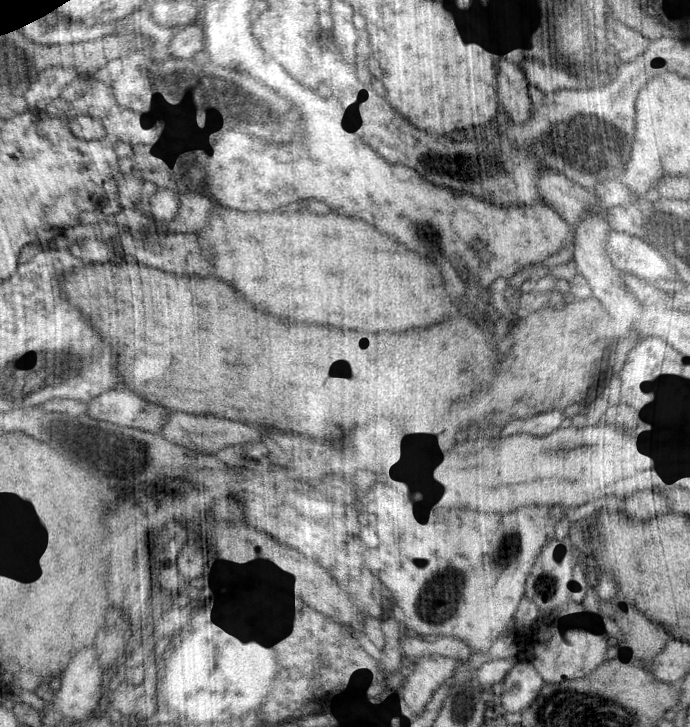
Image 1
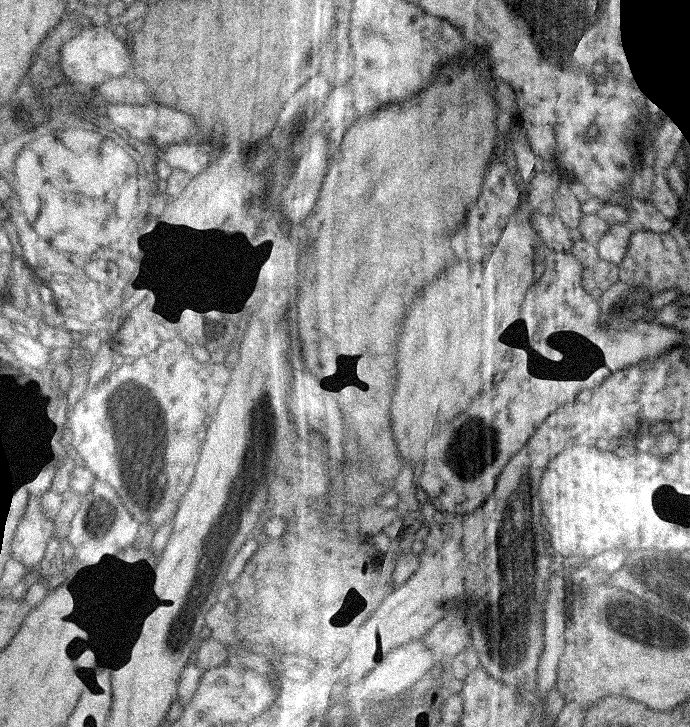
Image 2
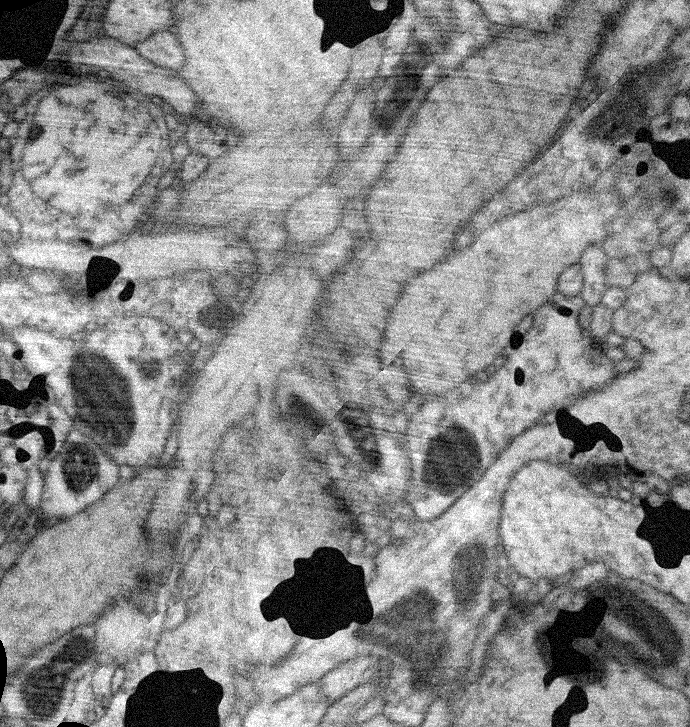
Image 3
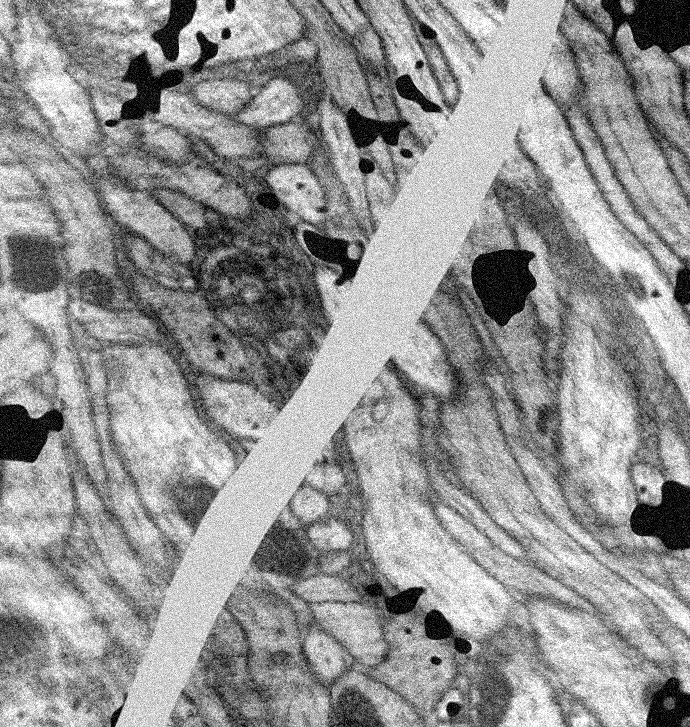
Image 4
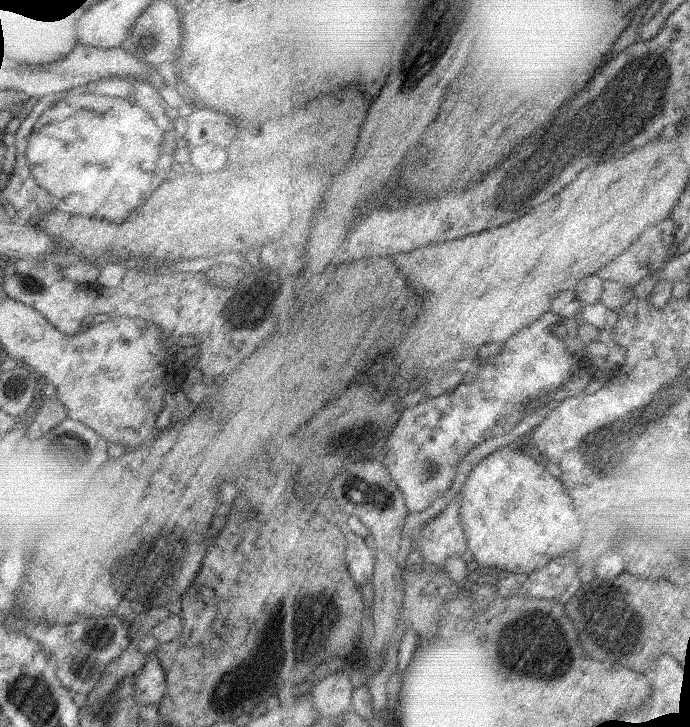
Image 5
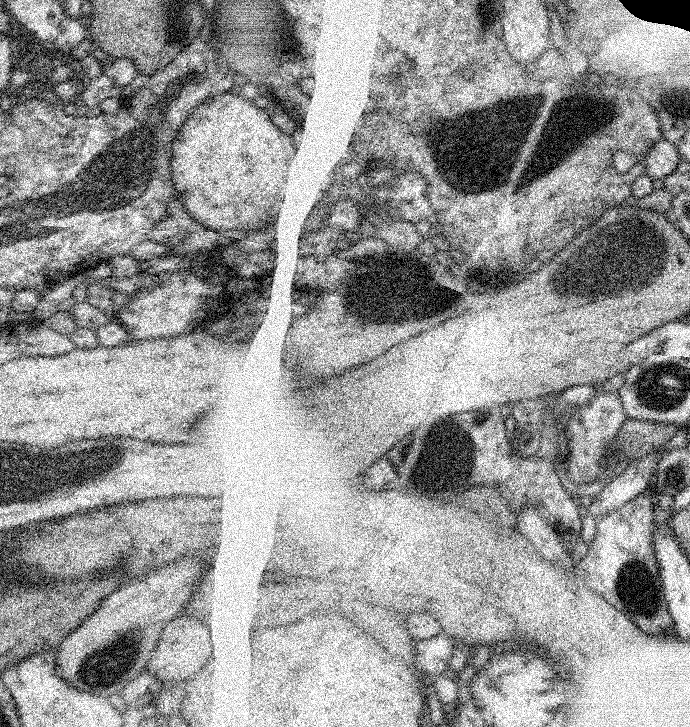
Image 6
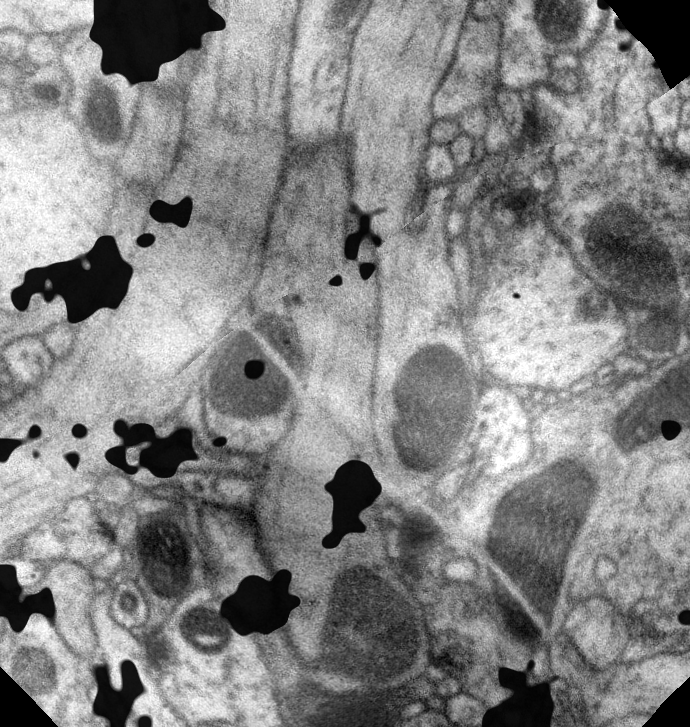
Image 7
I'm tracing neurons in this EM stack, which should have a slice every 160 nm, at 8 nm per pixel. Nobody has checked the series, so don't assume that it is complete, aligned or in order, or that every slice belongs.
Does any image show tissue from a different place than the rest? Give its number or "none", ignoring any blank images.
4

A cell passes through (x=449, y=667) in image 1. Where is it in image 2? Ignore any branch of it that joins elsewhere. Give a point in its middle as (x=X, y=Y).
(x=29, y=353)

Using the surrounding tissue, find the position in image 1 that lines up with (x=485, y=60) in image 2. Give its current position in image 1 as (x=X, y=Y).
(x=2, y=276)

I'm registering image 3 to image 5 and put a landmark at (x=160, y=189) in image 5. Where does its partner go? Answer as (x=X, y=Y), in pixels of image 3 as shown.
(x=141, y=196)

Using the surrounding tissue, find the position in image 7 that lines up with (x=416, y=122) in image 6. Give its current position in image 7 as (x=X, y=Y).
(x=577, y=474)

